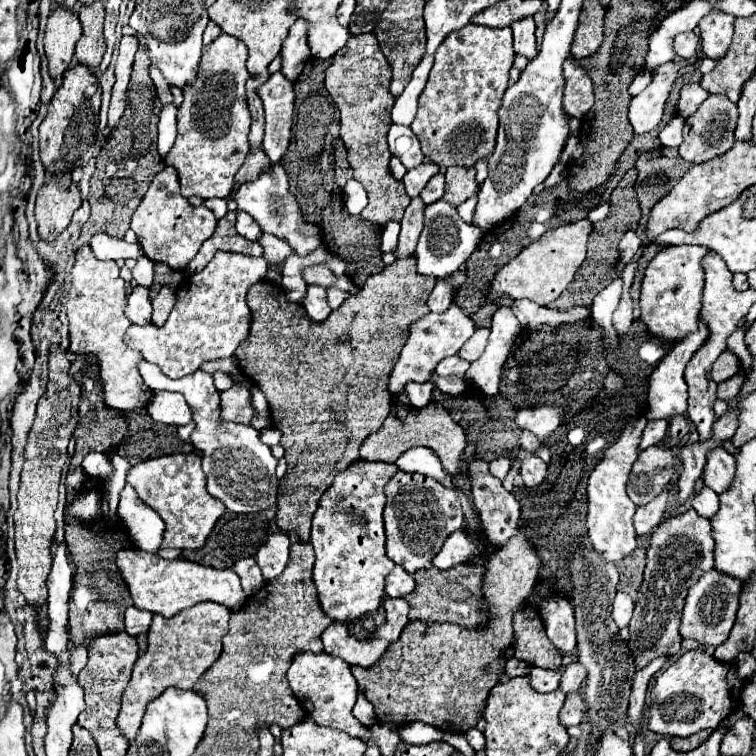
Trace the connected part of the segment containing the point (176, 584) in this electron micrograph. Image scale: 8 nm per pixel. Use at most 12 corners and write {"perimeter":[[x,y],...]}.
{"perimeter":[[140,549],[116,565],[134,607],[174,617],[246,599],[232,569]]}

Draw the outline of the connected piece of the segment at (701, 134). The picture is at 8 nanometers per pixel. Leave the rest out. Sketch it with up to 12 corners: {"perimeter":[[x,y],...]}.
{"perimeter":[[710,95],[686,119],[680,157],[704,163],[734,143],[736,103]]}

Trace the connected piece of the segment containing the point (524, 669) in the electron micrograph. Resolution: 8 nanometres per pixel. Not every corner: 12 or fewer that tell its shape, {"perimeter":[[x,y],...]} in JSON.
{"perimeter":[[508,659],[504,671],[508,677],[530,675],[532,665],[522,659]]}

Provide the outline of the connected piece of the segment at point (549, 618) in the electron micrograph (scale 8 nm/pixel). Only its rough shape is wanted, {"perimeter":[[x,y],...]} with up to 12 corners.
{"perimeter":[[564,597],[540,601],[546,635],[564,653],[576,645]]}

